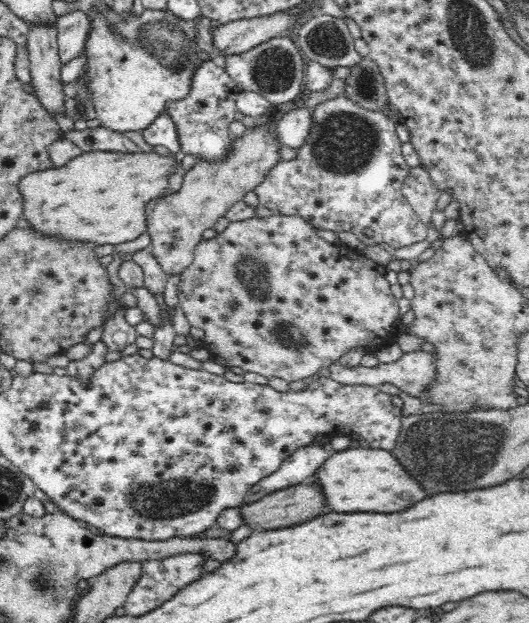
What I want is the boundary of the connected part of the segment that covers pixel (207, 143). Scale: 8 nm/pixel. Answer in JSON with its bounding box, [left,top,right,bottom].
[166,61,237,161]

